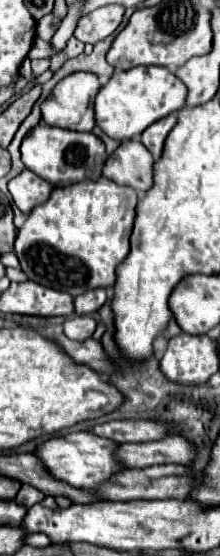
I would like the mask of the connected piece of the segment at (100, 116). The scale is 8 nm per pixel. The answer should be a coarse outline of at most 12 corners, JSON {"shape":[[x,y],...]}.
{"shape":[[163,66],[115,72],[95,98],[97,126],[135,140],[185,108]]}

